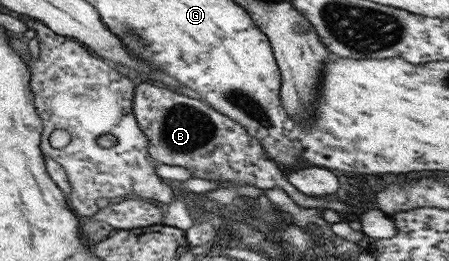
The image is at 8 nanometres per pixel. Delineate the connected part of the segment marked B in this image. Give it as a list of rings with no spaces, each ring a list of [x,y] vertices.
[[[141,82],[134,86],[131,100],[131,113],[148,142],[147,153],[157,163],[183,167],[191,171],[191,177],[219,181],[221,187],[251,185],[264,192],[280,189],[295,205],[303,208],[331,209],[347,216],[348,212],[360,209],[333,197],[311,197],[299,192],[265,156],[257,139],[199,99],[189,98],[158,83]]]

